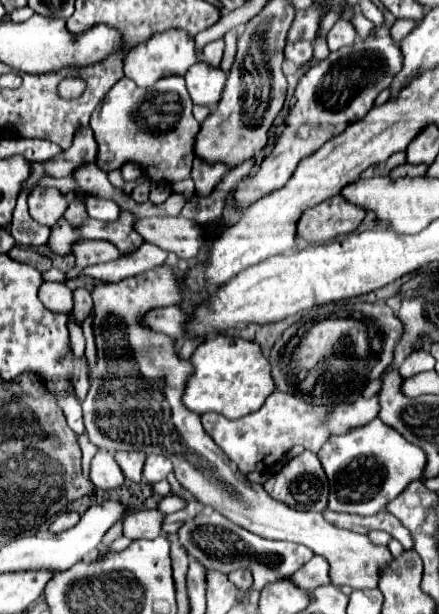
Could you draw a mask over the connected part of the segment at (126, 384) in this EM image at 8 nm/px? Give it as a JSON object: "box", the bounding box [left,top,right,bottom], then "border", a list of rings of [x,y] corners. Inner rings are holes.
{"box":[82,266,392,588],"border":[[[156,266],[144,274],[128,278],[128,284],[104,284],[92,290],[94,300],[94,336],[98,346],[98,364],[96,378],[90,384],[90,392],[82,402],[84,408],[84,424],[90,436],[90,442],[98,448],[106,450],[142,450],[146,454],[162,454],[168,456],[174,464],[174,474],[178,482],[202,504],[210,504],[234,524],[254,532],[256,536],[268,540],[286,540],[294,544],[308,546],[314,554],[324,556],[330,562],[330,578],[334,586],[350,586],[350,588],[376,588],[380,578],[380,568],[392,562],[392,554],[386,546],[376,546],[364,534],[356,534],[350,530],[334,528],[328,524],[320,512],[300,512],[288,508],[284,502],[274,500],[262,484],[250,482],[242,472],[238,472],[236,464],[232,464],[226,454],[214,444],[214,440],[204,432],[200,424],[200,416],[190,412],[182,404],[182,384],[186,384],[186,372],[190,372],[190,362],[178,360],[174,340],[166,334],[146,332],[146,328],[138,328],[138,312],[146,312],[146,308],[170,306],[182,300],[178,280],[166,266]]]}

